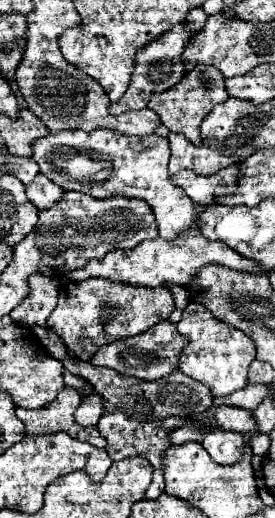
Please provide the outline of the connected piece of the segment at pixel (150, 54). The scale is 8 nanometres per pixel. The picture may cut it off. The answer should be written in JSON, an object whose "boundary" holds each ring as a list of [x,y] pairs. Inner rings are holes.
{"boundary":[[[188,21],[186,23],[176,23],[176,27],[172,27],[172,31],[160,35],[158,39],[154,39],[152,43],[148,43],[146,47],[142,47],[138,51],[138,55],[136,55],[136,69],[132,73],[128,91],[120,97],[120,101],[112,103],[108,111],[112,115],[120,115],[124,111],[144,109],[154,93],[162,93],[162,91],[174,87],[184,77],[184,61],[182,61],[184,47],[188,47],[188,43],[196,37],[196,33],[198,31],[194,31]]]}

